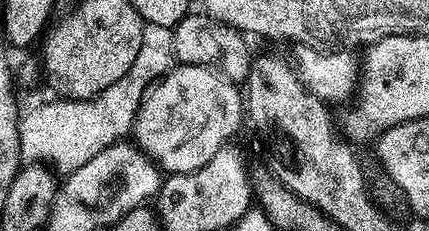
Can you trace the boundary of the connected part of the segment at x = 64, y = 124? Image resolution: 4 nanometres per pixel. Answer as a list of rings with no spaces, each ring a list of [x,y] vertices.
[[[158,24],[145,25],[139,54],[136,55],[130,70],[118,82],[105,88],[97,97],[87,100],[55,97],[55,100],[41,103],[20,116],[17,130],[19,131],[19,153],[22,162],[24,164],[44,163],[50,165],[52,170],[61,177],[73,174],[79,167],[83,167],[88,160],[93,159],[99,151],[124,140],[132,132],[137,113],[148,89],[164,77],[172,69],[174,63],[174,35],[172,29],[160,27]]]

